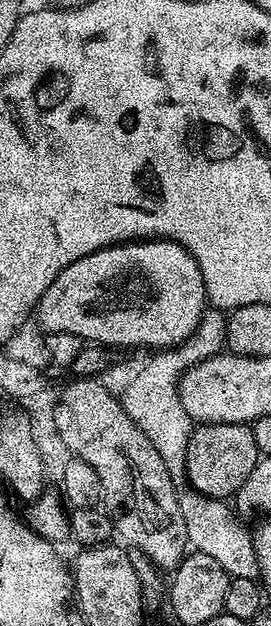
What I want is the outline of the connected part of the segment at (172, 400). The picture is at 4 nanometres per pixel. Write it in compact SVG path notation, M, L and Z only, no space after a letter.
M209 307L200 320L192 337L183 344L167 350L157 351L141 367L134 382L122 389L122 403L126 414L150 438L154 450L162 454L162 462L166 462L166 470L177 486L185 483L184 467L186 466L186 450L192 437L193 420L183 409L179 396L180 378L185 369L203 362L211 356L222 352L226 344L228 322L225 313L219 308Z

